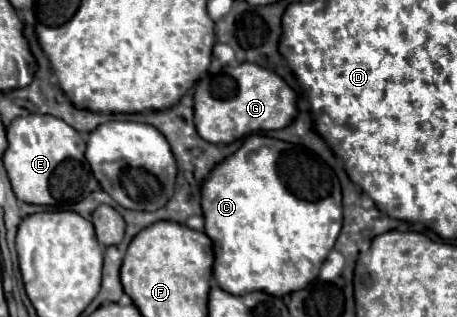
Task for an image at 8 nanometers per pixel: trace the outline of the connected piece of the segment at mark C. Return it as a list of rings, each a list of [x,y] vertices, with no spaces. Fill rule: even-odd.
[[[250,135],[246,139],[246,143],[234,155],[230,155],[222,163],[218,163],[218,169],[214,169],[214,173],[210,173],[210,177],[204,181],[204,185],[202,185],[202,211],[204,211],[204,221],[206,221],[206,235],[214,243],[214,255],[216,255],[214,279],[216,279],[216,283],[232,295],[246,295],[252,291],[264,291],[264,293],[270,293],[274,297],[282,297],[282,295],[306,289],[318,277],[320,265],[324,263],[330,249],[334,247],[334,241],[336,241],[340,227],[342,227],[342,193],[340,193],[340,183],[338,183],[334,171],[316,153],[304,151],[298,145],[284,143],[280,139],[272,139],[266,135]]]

